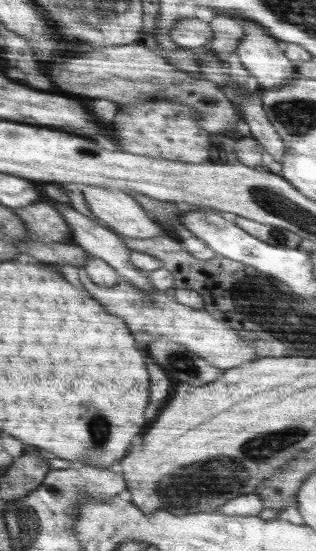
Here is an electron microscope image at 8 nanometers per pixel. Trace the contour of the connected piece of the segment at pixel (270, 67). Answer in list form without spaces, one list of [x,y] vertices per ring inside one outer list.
[[[232,16],[232,18],[236,22],[242,22],[244,32],[246,32],[246,35],[238,43],[238,50],[235,54],[238,55],[242,66],[250,71],[258,90],[288,86],[292,79],[299,76],[296,67],[294,67],[294,61],[284,55],[284,49],[286,49],[284,45],[286,43],[282,43],[282,41],[270,36],[266,28],[254,21],[239,16]]]

